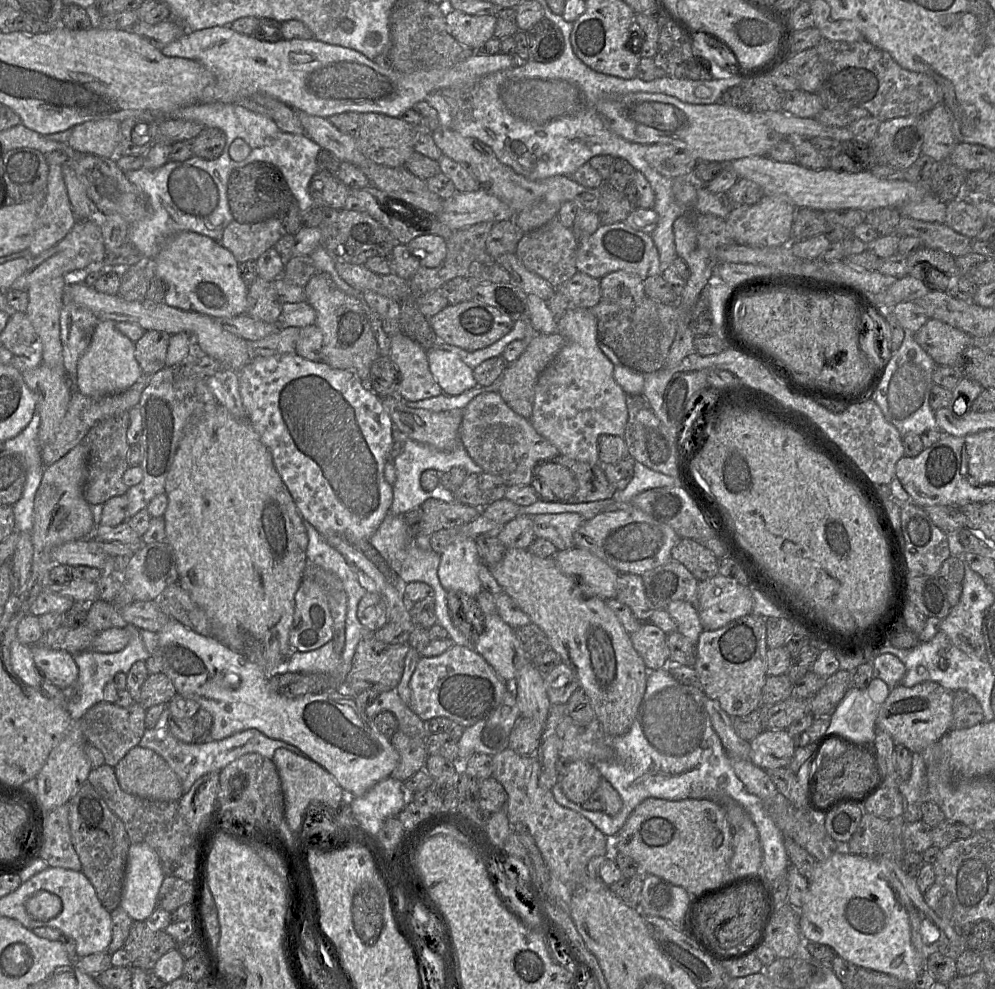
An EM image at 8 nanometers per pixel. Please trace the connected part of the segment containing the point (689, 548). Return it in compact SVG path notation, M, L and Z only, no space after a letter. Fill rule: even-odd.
M680 538L671 550L671 558L683 564L698 581L719 573L719 559L696 540Z

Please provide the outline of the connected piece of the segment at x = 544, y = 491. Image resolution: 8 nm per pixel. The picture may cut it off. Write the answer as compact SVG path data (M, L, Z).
M545 462L533 471L532 485L536 488L539 500L568 499L577 490L577 481L573 473L565 466Z

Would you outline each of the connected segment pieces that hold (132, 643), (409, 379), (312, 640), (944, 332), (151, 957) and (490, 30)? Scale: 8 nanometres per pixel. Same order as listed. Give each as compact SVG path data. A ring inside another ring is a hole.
M129 626L130 640L127 646L115 653L100 653L86 650L74 654L74 661L78 666L79 673L77 680L65 689L62 689L67 701L68 712L71 719L78 721L86 711L96 703L104 701L104 687L114 679L114 676L119 673L128 673L132 665L137 661L147 661L152 656L146 649L140 635L140 630L134 626Z
M403 333L390 339L389 357L400 374L397 396L403 401L415 402L442 394L429 369L427 351Z
M305 576L294 596L295 610L289 643L293 650L310 652L333 639L333 618L321 587Z
M929 319L914 339L937 365L955 366L963 351L973 345L973 337L940 320Z
M134 921L123 948L129 954L130 967L152 971L164 954L178 948L178 943L165 931L152 929L145 921Z
M447 9L445 20L451 35L463 46L475 51L494 37L496 15L470 15L459 10Z

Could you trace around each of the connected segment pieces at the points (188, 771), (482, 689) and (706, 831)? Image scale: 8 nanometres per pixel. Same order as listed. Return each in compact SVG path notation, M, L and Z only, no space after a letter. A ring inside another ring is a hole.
M166 707L155 726L145 729L138 746L155 751L168 763L180 779L184 794L187 793L194 782L204 774L211 771L221 771L229 763L245 754L258 753L272 760L276 749L285 748L299 756L309 758L298 747L281 740L271 739L254 728L237 732L222 740L208 739L203 743L185 743L175 738L171 733L168 726L169 716L170 710Z
M454 644L441 655L420 657L410 680L410 689L409 707L424 722L445 717L467 728L502 703L509 685L474 648Z
M648 798L641 802L630 814L619 833L611 839L613 852L622 853L633 858L643 869L644 873L652 874L663 878L670 883L684 888L690 895L699 893L709 887L721 884L726 879L732 877L729 864L733 855L733 834L729 824L725 809L717 802L709 799L685 799L685 800L666 800Z

